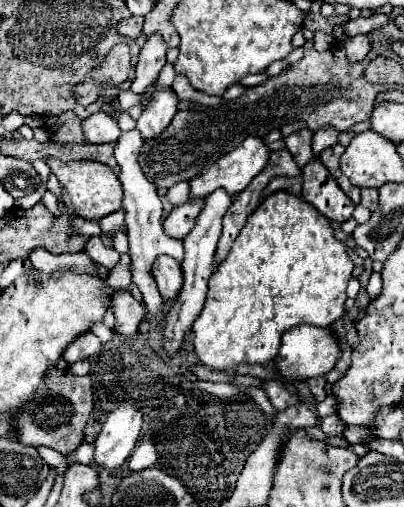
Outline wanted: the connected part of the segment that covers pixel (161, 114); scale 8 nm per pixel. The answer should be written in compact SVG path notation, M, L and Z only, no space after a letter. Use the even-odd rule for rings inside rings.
M152 85L146 91L152 93L152 97L144 103L144 111L136 121L136 129L140 131L144 141L154 139L168 127L168 123L174 119L176 101L178 101L172 89L160 89Z

